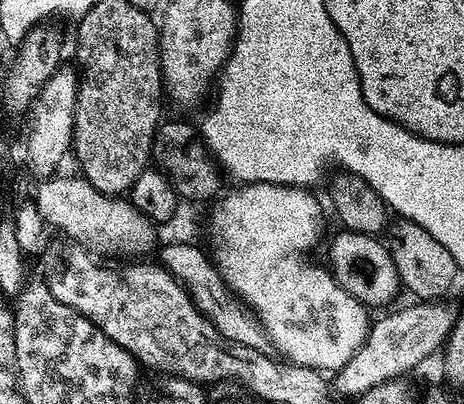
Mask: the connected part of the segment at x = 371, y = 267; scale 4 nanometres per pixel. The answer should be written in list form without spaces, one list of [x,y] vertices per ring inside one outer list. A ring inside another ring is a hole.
[[[344,229],[338,232],[329,243],[329,263],[327,262],[328,270],[333,272],[333,280],[347,293],[351,293],[351,297],[364,303],[366,308],[388,308],[388,303],[396,297],[397,291],[402,290],[399,273],[396,272],[388,246],[375,235],[364,235]]]

